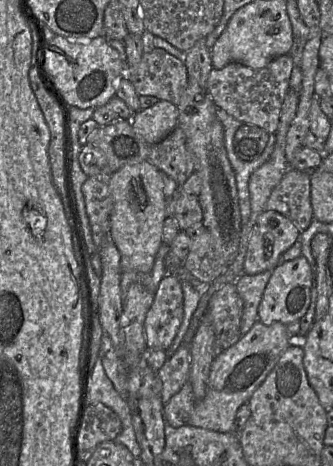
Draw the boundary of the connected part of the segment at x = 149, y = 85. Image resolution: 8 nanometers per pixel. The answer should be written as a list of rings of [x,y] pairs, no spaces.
[[[161,48],[144,53],[134,67],[124,65],[124,75],[139,96],[154,96],[178,105],[188,83],[183,61]]]

